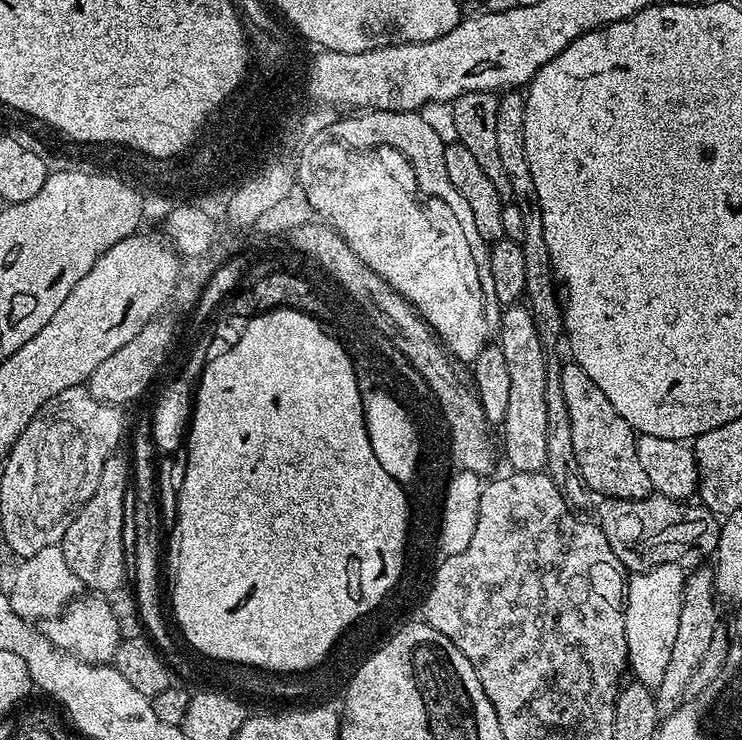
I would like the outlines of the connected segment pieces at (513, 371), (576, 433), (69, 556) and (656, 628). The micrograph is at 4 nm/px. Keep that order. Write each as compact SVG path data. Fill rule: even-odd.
M517 302L509 304L500 313L500 326L498 329L498 342L504 349L506 354L506 370L510 370L510 403L506 405L506 418L502 422L502 429L504 428L504 452L502 448L502 456L508 459L508 468L513 472L542 472L545 471L545 464L547 462L546 456L546 403L545 403L545 391L547 380L547 368L549 364L549 357L544 357L546 353L546 347L539 340L538 332L534 326L534 318L531 316L531 310L523 303Z
M574 362L564 364L560 369L563 397L566 398L567 413L570 414L571 437L574 458L577 459L577 473L585 489L592 488L597 497L613 496L616 500L641 500L653 495L650 478L638 463L636 450L637 433L610 406L610 398L598 390L597 384Z
M113 454L106 458L102 478L98 478L98 490L80 507L58 545L66 558L66 566L74 570L85 589L96 594L118 591L124 584L124 575L130 572L122 540L123 498L124 492L130 488L130 460L120 455Z
M659 565L647 572L637 572L629 575L626 580L626 603L623 605L624 621L626 622L626 644L630 672L639 683L650 689L657 689L665 677L666 666L670 663L671 650L674 647L678 631L678 618L682 612L683 586L686 577L685 569L678 565Z

